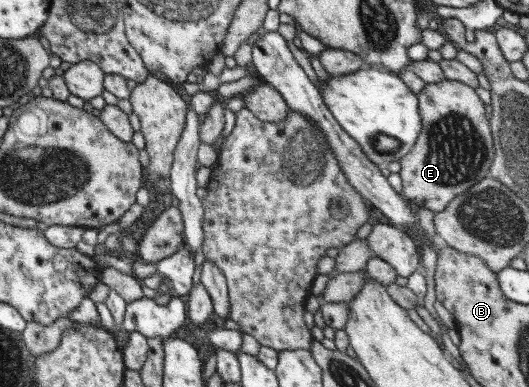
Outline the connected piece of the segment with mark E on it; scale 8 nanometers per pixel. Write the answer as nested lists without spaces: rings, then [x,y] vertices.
[[[444,79],[439,83],[425,84],[425,88],[417,96],[423,130],[411,152],[398,161],[401,166],[399,174],[403,183],[403,197],[416,208],[423,206],[438,213],[445,210],[459,194],[467,192],[474,184],[490,176],[494,160],[494,140],[484,103],[469,85]]]

